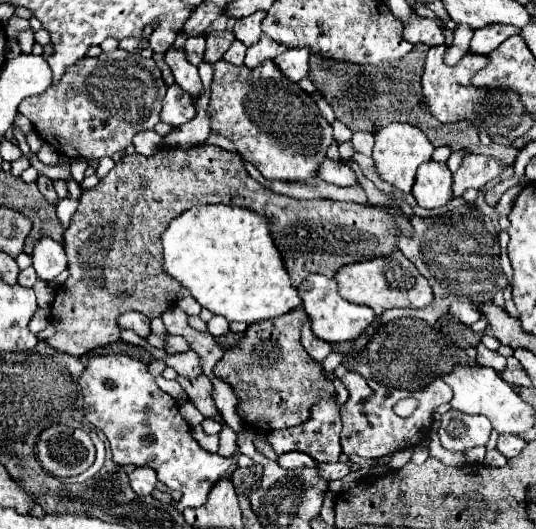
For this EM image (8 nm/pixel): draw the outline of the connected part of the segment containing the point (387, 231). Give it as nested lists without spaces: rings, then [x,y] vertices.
[[[198,144],[192,148],[170,148],[164,146],[152,156],[132,154],[124,156],[98,186],[90,190],[82,190],[78,210],[74,212],[72,224],[64,234],[64,248],[68,256],[70,278],[56,290],[56,298],[52,302],[52,322],[56,326],[56,334],[48,340],[48,344],[60,352],[68,352],[72,356],[82,356],[98,346],[106,346],[120,340],[118,316],[128,310],[138,310],[146,314],[150,320],[162,316],[172,304],[176,304],[176,294],[180,292],[180,284],[160,270],[162,244],[160,234],[166,230],[170,220],[182,214],[196,204],[234,204],[242,208],[250,208],[256,214],[268,218],[270,232],[274,244],[278,246],[282,260],[286,262],[286,270],[294,286],[310,272],[320,272],[324,276],[334,276],[340,266],[388,256],[396,250],[394,238],[394,218],[378,208],[362,206],[354,202],[334,202],[334,200],[296,200],[282,194],[276,194],[262,184],[258,184],[242,166],[238,154],[220,150],[210,144]]]

